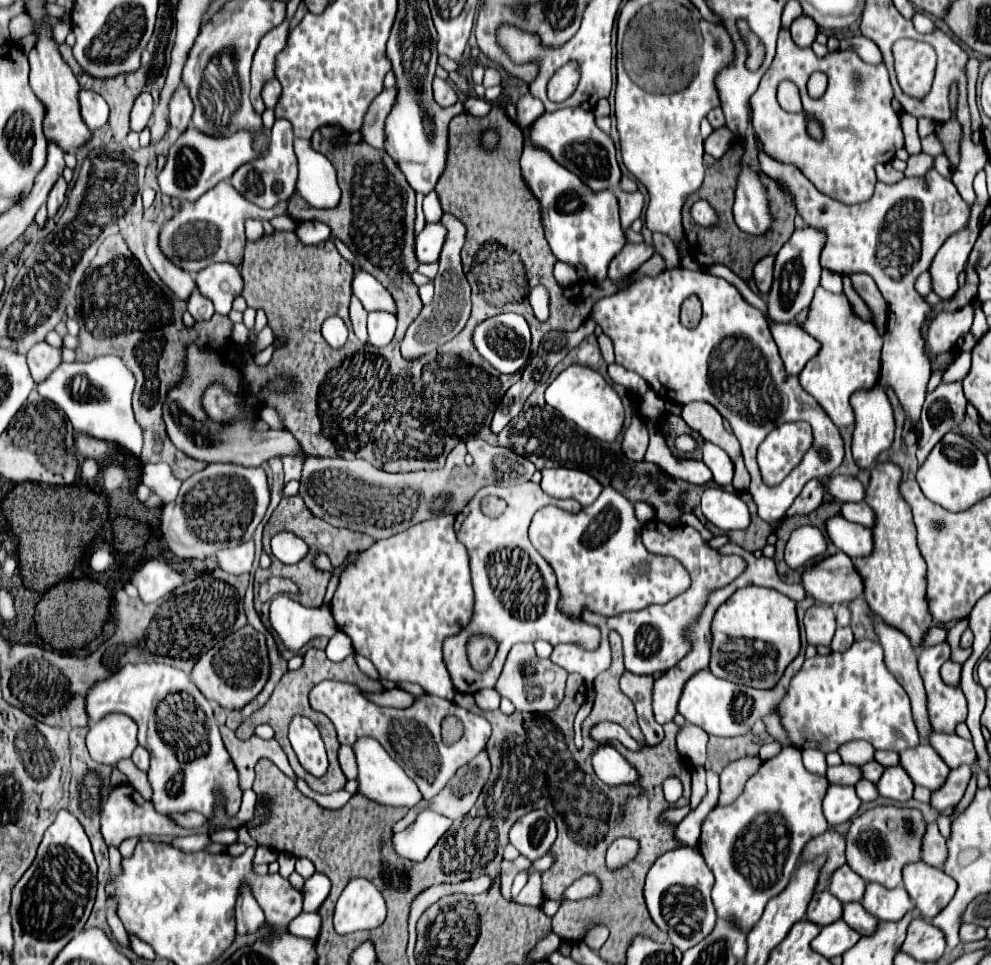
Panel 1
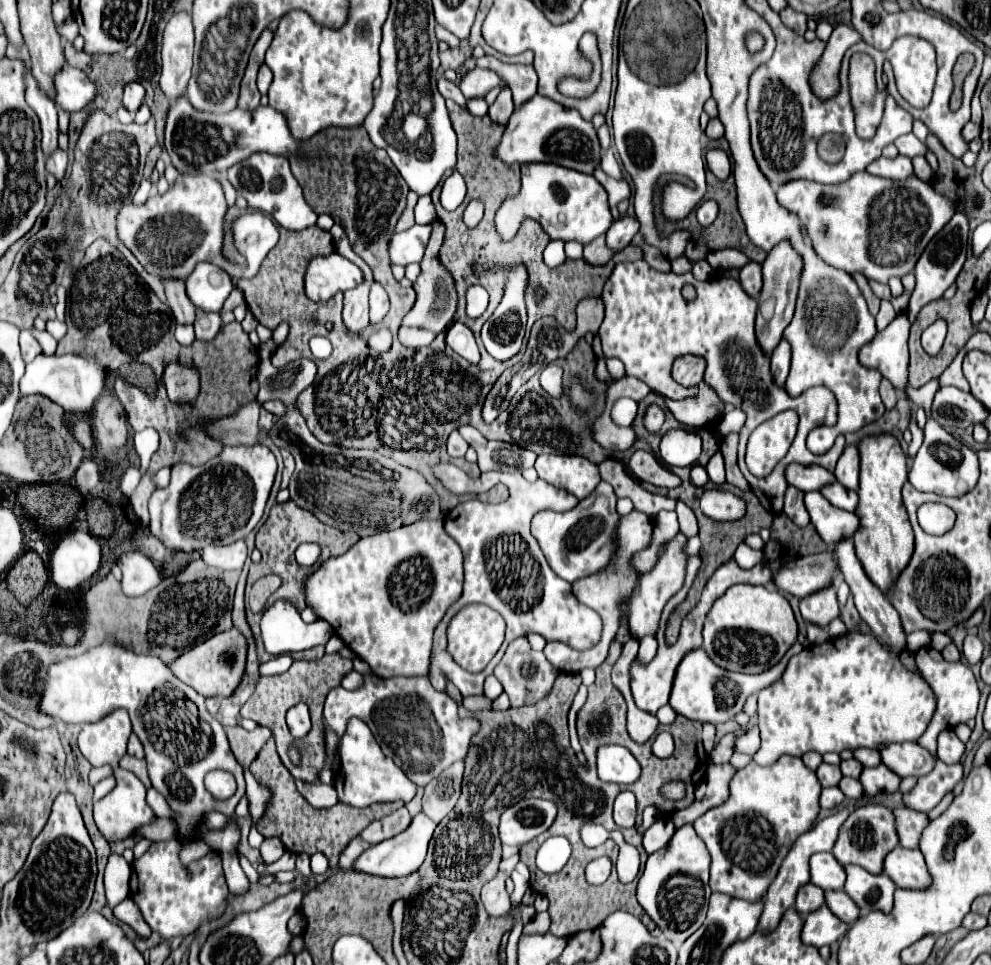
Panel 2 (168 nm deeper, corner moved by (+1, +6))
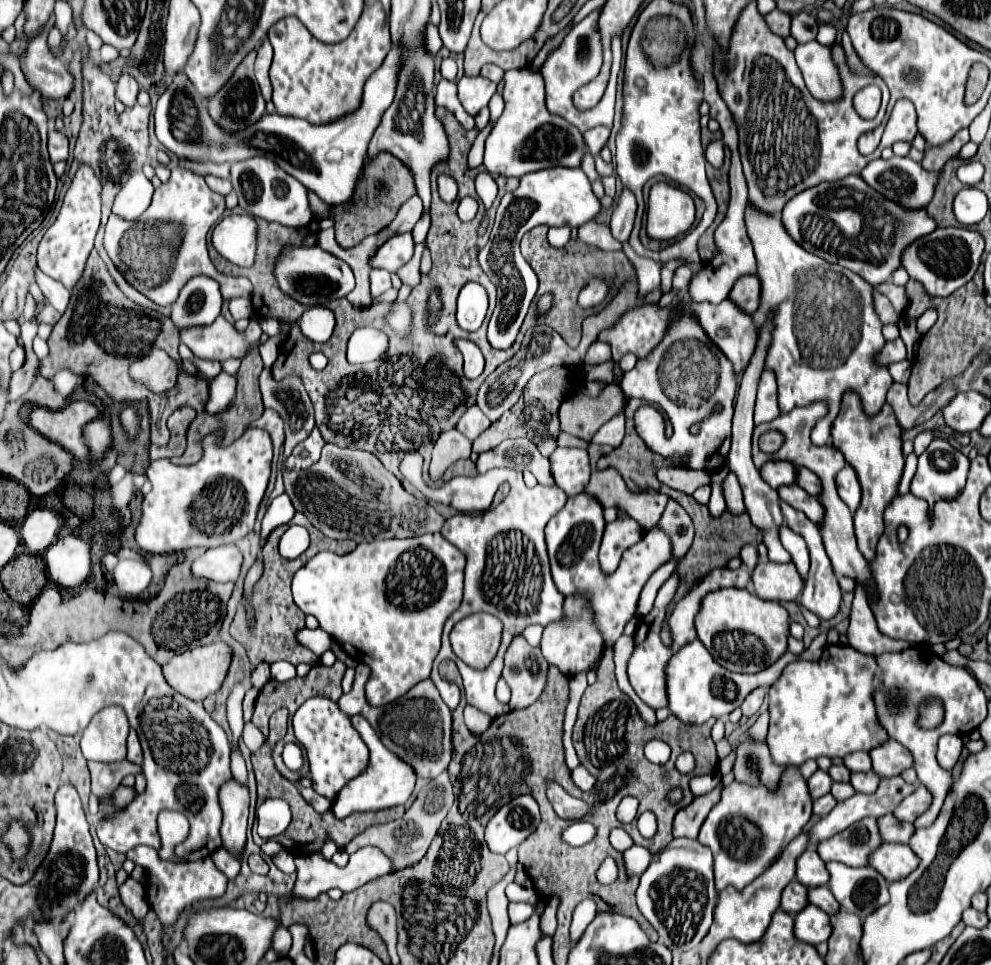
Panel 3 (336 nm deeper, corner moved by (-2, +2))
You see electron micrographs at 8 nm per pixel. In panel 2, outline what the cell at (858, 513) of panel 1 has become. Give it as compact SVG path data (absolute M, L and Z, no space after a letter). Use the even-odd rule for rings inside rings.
M834 484L834 486L826 486L824 490L820 490L826 500L834 506L838 506L840 510L848 510L848 512L856 512L858 508L858 494L854 490L844 488L842 484Z

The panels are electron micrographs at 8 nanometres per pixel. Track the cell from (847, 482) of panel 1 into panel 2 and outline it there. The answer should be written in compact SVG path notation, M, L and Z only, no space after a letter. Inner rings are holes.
M788 466L786 480L790 486L796 486L804 492L822 490L822 486L830 486L838 482L834 472L824 470L822 466Z

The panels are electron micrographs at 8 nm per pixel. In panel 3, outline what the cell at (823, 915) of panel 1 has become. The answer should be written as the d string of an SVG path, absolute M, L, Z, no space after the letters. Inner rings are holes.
M791 880L781 894L781 910L785 910L787 914L797 914L801 910L801 906L807 904L807 888L803 884L799 884L797 880Z

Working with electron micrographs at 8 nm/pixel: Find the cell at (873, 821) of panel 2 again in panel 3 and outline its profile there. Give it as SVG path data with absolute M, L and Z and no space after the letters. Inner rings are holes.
M863 818L833 838L819 842L817 854L823 862L835 860L847 866L865 866L867 854L871 854L881 842L879 830L875 830L875 818Z

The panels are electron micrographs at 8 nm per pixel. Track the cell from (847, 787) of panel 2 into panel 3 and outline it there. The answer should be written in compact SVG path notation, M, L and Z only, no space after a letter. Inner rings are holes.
M833 782L833 784L831 784L831 794L833 794L833 798L839 802L839 800L847 800L851 794L855 794L855 790L853 790L851 784Z

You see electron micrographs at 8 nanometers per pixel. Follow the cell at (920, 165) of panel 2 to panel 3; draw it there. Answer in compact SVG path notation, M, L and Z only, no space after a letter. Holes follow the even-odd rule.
M959 130L949 142L945 142L941 146L927 148L925 156L921 160L921 166L925 170L941 170L945 166L945 162L949 162L961 150L961 146L965 142L969 142L969 132L967 130Z

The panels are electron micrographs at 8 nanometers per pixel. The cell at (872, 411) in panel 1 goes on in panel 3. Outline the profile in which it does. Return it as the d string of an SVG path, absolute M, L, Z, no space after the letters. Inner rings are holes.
M845 466L837 474L837 490L839 490L841 500L849 506L849 510L855 512L859 508L859 502L861 502L861 486L859 486L857 474L851 466Z

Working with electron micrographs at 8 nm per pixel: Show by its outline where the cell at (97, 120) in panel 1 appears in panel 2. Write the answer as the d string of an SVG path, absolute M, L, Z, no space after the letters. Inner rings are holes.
M66 66L56 76L56 102L62 110L74 114L88 108L98 96L96 84L82 72L72 66Z

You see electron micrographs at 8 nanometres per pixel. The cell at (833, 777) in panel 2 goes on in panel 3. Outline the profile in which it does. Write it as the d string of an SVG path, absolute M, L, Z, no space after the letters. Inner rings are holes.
M817 770L809 780L807 780L807 788L809 788L809 794L813 800L817 800L819 796L825 796L829 794L831 790L831 778L827 772L823 770Z

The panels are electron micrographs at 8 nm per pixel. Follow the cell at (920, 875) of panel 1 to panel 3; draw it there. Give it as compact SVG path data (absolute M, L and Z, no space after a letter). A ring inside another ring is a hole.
M881 842L881 846L869 854L869 866L875 868L887 882L905 878L911 870L915 870L915 864L919 864L919 858L915 858L907 844Z

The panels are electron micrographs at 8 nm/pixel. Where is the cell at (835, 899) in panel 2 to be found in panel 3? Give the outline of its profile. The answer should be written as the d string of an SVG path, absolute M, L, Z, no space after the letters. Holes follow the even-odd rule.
M817 886L811 888L807 892L807 900L815 906L819 906L823 912L827 912L829 916L835 914L835 910L839 908L839 904L835 904L835 898L831 898L831 890L827 890L827 886Z

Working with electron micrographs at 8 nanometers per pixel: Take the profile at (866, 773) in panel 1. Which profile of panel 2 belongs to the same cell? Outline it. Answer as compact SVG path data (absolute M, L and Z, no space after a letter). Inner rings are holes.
M856 758L840 762L840 768L842 768L842 774L844 774L844 776L852 776L852 778L860 778L860 774L862 774L862 770L864 770L864 766L862 766Z

